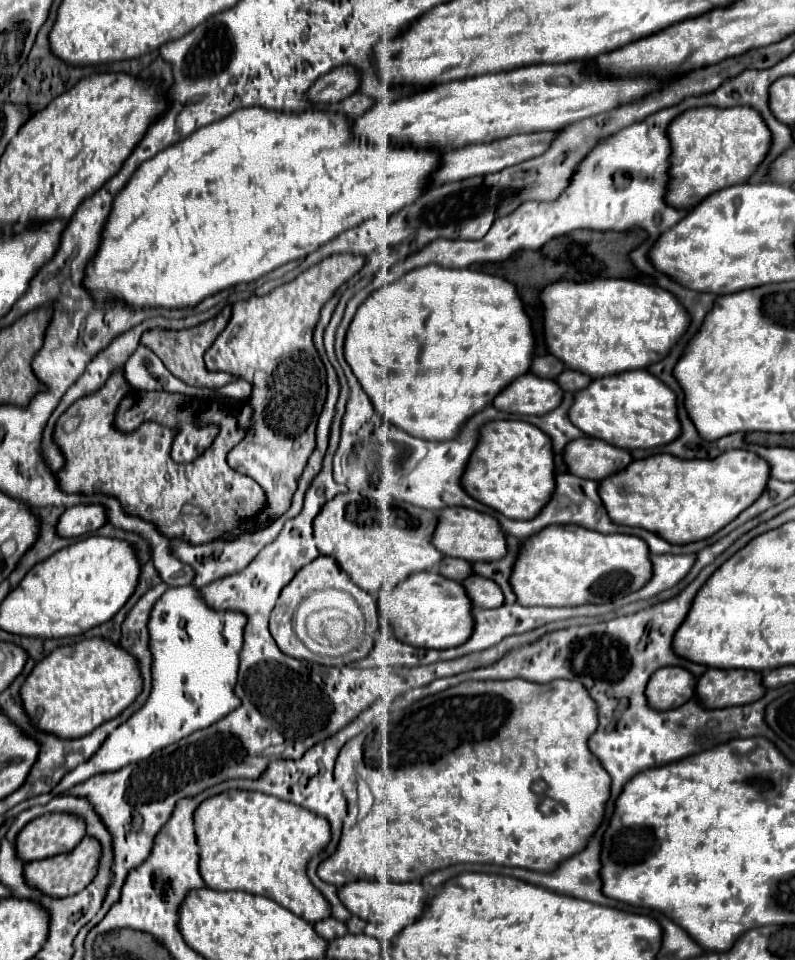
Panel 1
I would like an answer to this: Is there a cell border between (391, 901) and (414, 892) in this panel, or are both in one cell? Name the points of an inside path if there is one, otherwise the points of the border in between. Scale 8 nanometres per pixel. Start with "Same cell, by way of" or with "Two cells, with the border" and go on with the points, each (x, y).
Same cell, by way of (414, 907)

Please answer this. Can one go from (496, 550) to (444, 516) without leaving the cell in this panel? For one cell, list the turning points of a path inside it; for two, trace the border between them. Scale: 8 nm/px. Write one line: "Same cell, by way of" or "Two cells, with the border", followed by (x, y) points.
Same cell, by way of (492, 546), (481, 543), (466, 523)

